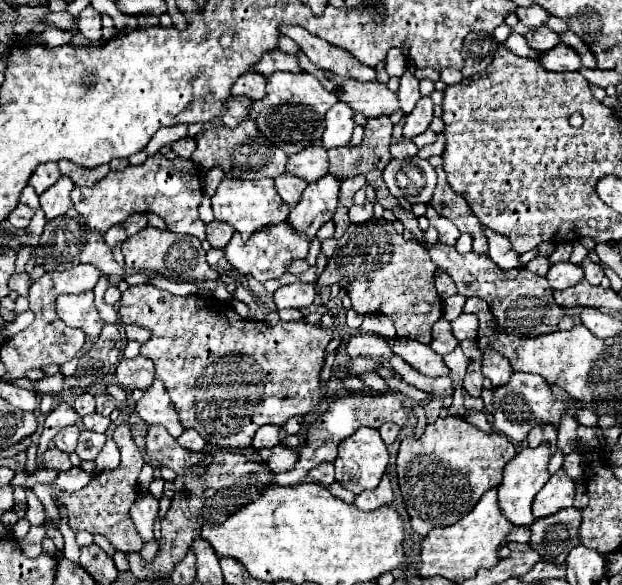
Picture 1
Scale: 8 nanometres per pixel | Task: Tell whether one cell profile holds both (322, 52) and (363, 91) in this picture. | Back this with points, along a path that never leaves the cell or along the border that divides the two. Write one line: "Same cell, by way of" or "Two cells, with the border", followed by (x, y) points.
Two cells, with the border (300, 49), (319, 68), (338, 73), (339, 76), (355, 77), (355, 80), (376, 80)

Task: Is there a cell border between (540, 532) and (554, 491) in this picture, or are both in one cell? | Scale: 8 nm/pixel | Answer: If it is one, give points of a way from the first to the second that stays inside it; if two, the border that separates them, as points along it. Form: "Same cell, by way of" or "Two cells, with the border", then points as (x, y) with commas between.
Two cells, with the border (536, 519), (540, 520), (546, 518), (547, 516), (555, 515), (557, 512), (560, 512), (565, 508), (570, 508), (571, 506), (573, 506)

